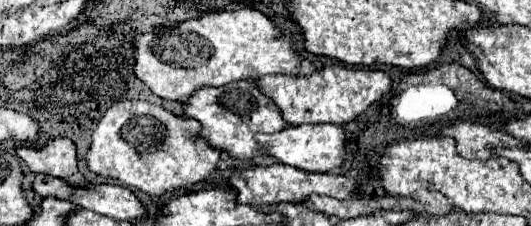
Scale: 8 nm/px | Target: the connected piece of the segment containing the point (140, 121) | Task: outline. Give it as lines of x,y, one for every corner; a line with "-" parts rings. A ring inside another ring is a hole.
120,101
106,111
106,117
102,117
92,133
88,169
114,179
118,185
162,197
174,189
204,183
218,169
222,151
212,147
198,133
200,123
196,119
178,117
162,105

